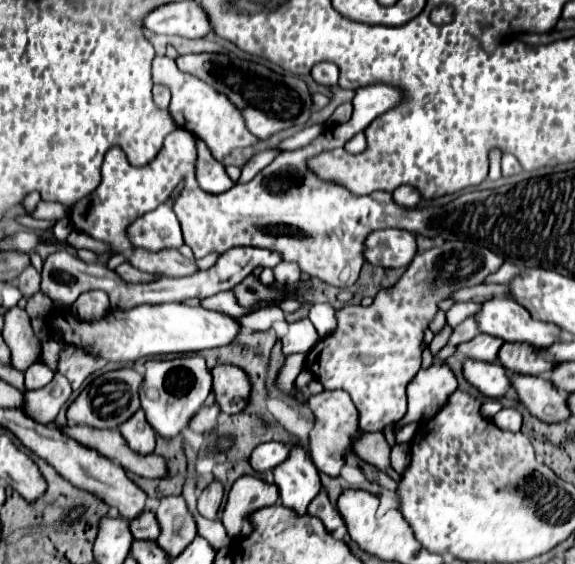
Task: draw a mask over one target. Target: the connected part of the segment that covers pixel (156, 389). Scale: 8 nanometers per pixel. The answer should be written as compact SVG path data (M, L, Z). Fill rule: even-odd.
M174 357L174 359L152 359L144 363L144 383L140 385L140 405L146 413L148 423L156 433L174 437L186 429L190 417L204 405L204 399L212 391L210 369L202 357Z

